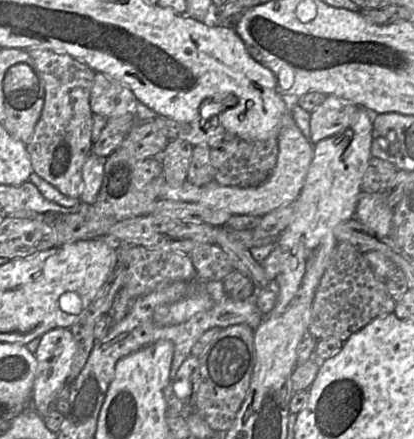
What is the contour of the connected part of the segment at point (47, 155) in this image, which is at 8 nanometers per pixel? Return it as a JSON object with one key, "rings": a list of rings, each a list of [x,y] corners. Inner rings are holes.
{"rings":[[[24,49],[42,74],[45,100],[32,136],[26,143],[33,173],[63,195],[80,199],[82,167],[91,153],[93,113],[89,98],[95,71],[77,59],[46,49]]]}

